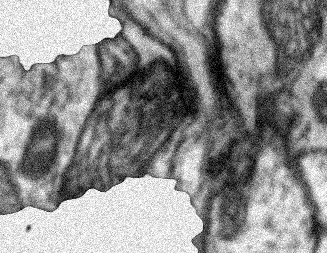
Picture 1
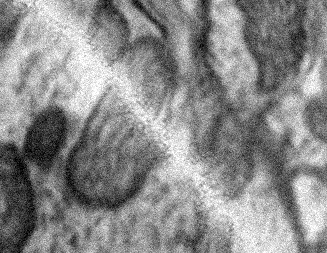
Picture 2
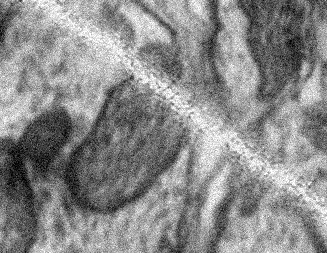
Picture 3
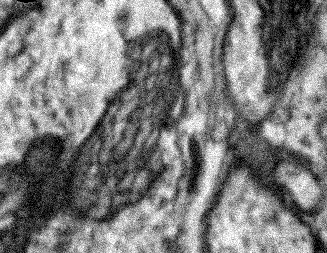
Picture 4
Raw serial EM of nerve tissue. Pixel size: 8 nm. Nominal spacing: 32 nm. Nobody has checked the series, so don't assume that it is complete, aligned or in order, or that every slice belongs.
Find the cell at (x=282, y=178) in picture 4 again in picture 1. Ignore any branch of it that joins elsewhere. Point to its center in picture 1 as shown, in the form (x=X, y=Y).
(x=323, y=176)

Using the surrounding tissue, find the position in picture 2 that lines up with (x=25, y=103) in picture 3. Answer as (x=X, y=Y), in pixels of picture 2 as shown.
(x=23, y=105)

